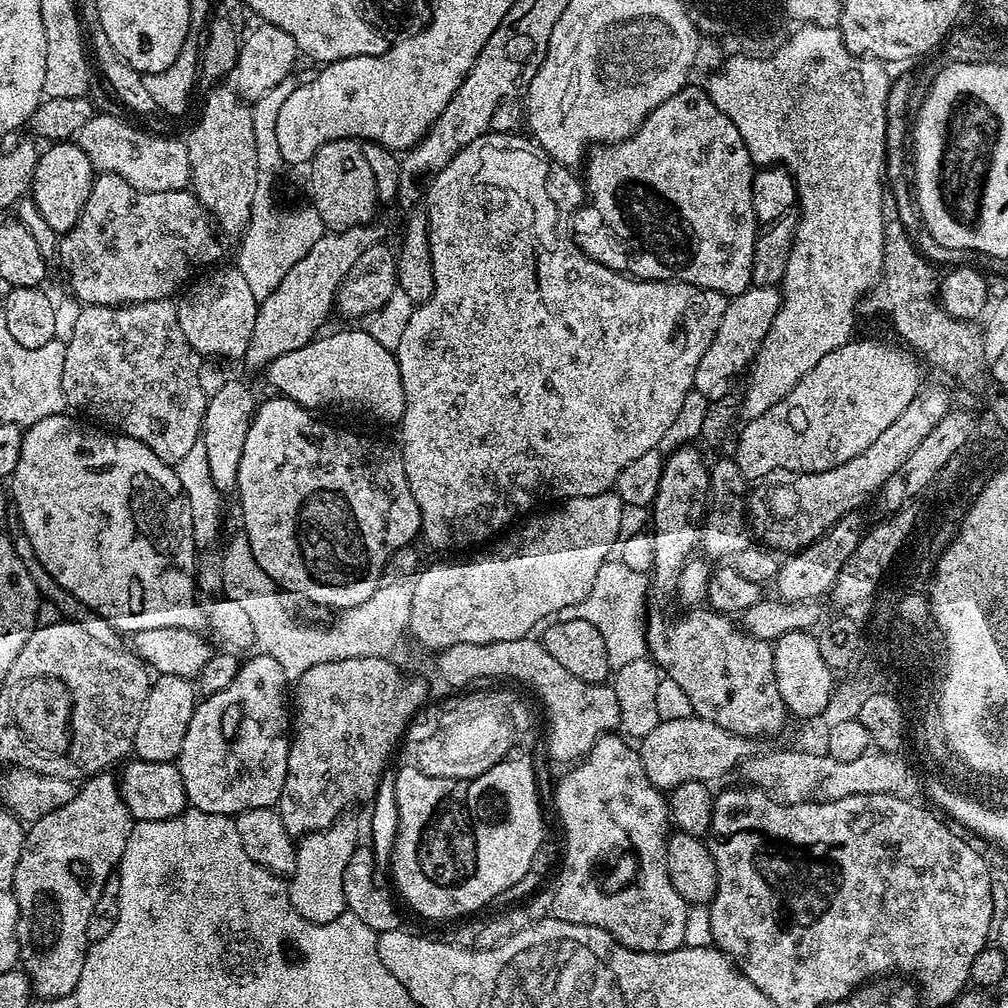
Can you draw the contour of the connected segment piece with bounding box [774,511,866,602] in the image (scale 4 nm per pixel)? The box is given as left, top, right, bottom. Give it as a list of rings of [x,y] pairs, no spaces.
[[[859,511],[848,512],[831,530],[819,536],[814,543],[800,549],[799,552],[791,553],[779,565],[779,572],[774,579],[774,586],[780,591],[777,593],[783,599],[802,602],[803,600],[824,598],[831,593],[842,566],[846,566],[846,558],[850,558],[850,554],[854,554],[854,546],[858,546],[858,542],[866,531],[866,523],[864,524],[864,520],[860,515]]]

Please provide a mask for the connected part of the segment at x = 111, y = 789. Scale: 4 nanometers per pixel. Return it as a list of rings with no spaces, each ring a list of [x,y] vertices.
[[[105,770],[89,776],[77,787],[76,796],[66,806],[32,822],[24,838],[18,870],[14,870],[10,891],[20,911],[16,931],[20,943],[19,963],[31,979],[33,993],[41,1000],[57,1000],[78,986],[78,978],[82,978],[82,966],[90,947],[86,934],[86,926],[90,926],[90,913],[104,892],[106,882],[113,879],[119,869],[126,842],[132,833],[132,815],[120,793],[117,777],[112,774]]]

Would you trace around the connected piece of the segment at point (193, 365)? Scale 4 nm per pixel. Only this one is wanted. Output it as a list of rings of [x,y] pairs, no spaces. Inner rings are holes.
[[[166,299],[151,300],[141,304],[121,304],[119,306],[90,304],[81,307],[79,310],[81,312],[77,314],[76,321],[72,324],[72,333],[69,334],[68,338],[66,337],[65,362],[62,365],[62,394],[65,395],[67,407],[77,413],[85,412],[86,415],[93,416],[96,420],[101,420],[101,422],[96,421],[101,425],[109,424],[109,426],[104,426],[142,442],[154,454],[157,454],[162,461],[175,466],[198,444],[200,426],[204,421],[204,411],[208,405],[209,397],[209,393],[204,392],[203,386],[200,385],[201,357],[197,355],[197,352],[191,348],[190,343],[183,337],[182,329],[176,317],[177,305],[171,299]]]

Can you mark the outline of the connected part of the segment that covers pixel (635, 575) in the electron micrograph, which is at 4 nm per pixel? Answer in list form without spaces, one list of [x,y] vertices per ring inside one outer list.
[[[609,558],[598,570],[598,578],[594,578],[594,586],[590,586],[590,594],[582,598],[574,606],[566,606],[558,614],[562,622],[581,620],[590,622],[598,634],[602,634],[602,642],[606,642],[606,658],[609,669],[630,666],[630,662],[638,662],[648,656],[646,642],[646,609],[649,607],[650,580],[638,570],[630,570],[619,558]]]

